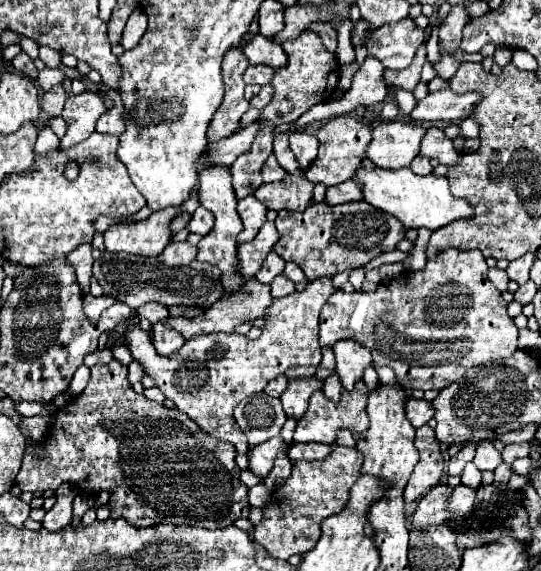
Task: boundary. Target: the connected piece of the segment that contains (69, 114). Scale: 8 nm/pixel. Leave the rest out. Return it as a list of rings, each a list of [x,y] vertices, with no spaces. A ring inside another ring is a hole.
[[[69,78],[64,79],[63,87],[67,97],[61,117],[65,119],[69,129],[67,129],[65,137],[61,139],[60,147],[67,149],[67,147],[73,147],[79,141],[87,139],[95,131],[95,123],[107,111],[107,107],[99,93],[83,91],[79,95],[73,95]]]

